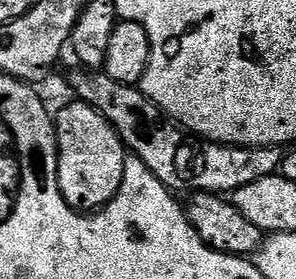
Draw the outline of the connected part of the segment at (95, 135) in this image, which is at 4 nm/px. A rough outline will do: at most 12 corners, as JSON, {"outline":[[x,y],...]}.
{"outline":[[87,103],[53,119],[61,193],[94,213],[121,189],[129,152]]}

